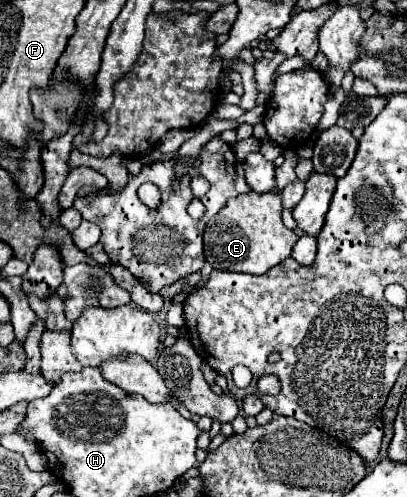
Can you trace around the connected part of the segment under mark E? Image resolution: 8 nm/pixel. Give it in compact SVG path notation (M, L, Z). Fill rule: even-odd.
M255 193L237 195L207 223L205 229L205 259L213 269L239 271L239 273L265 273L291 255L295 241L299 239L281 221L281 193Z

